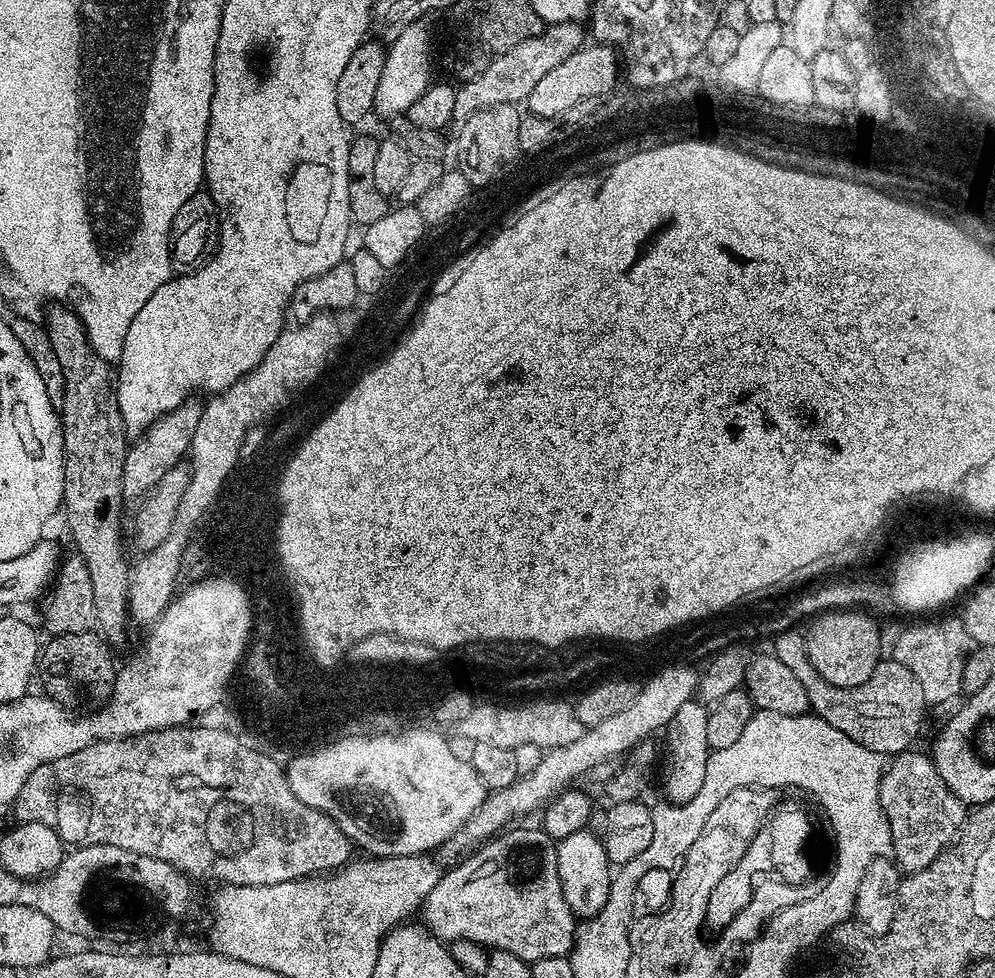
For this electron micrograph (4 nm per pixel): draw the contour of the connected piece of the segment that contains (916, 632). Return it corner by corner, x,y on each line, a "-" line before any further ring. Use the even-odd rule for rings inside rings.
961,617
940,618
930,622
920,620
917,626
908,627
897,638
892,652
893,659
907,666
922,686
924,698
929,705
942,704
961,695
962,670
965,669
966,658
976,645
967,633

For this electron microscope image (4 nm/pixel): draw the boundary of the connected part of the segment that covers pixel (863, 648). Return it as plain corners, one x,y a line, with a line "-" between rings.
831,610
819,613
811,621
812,629
807,629
806,632
810,666
814,666
814,670
818,670
818,674
822,674
822,678
826,678
826,682
830,682
834,686
843,688
862,686
862,682
866,682
870,678
870,674
874,674
877,664
882,659
880,628
876,625
875,618
877,619
875,615
864,610

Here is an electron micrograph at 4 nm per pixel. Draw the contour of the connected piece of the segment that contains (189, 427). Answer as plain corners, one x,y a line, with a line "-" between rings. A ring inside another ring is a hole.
196,398
183,400
177,408
170,410
165,416
159,416
138,438
131,441
122,470
125,497
143,498
149,495
154,485
162,482
162,476
189,455
193,433
198,430
203,409
204,404
196,401

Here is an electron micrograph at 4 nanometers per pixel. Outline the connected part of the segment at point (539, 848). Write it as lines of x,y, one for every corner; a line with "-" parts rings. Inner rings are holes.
539,827
515,828
501,831
464,858
469,860
461,859
457,868
452,868
449,872
447,869
441,875
438,886
434,886
434,890
430,890
430,894
424,899
423,927
441,942
469,940
472,944
485,944
488,950
509,952
519,960
531,962
568,956
572,942
576,939
578,917
570,910
566,894
562,890
556,861
557,845

